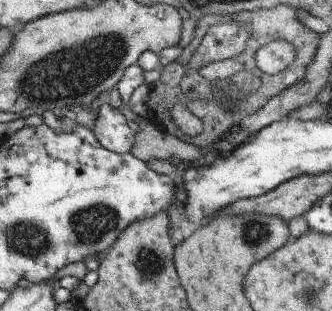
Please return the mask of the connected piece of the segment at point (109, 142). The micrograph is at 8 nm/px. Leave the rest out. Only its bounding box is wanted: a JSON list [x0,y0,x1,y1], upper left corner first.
[87,103,134,154]

